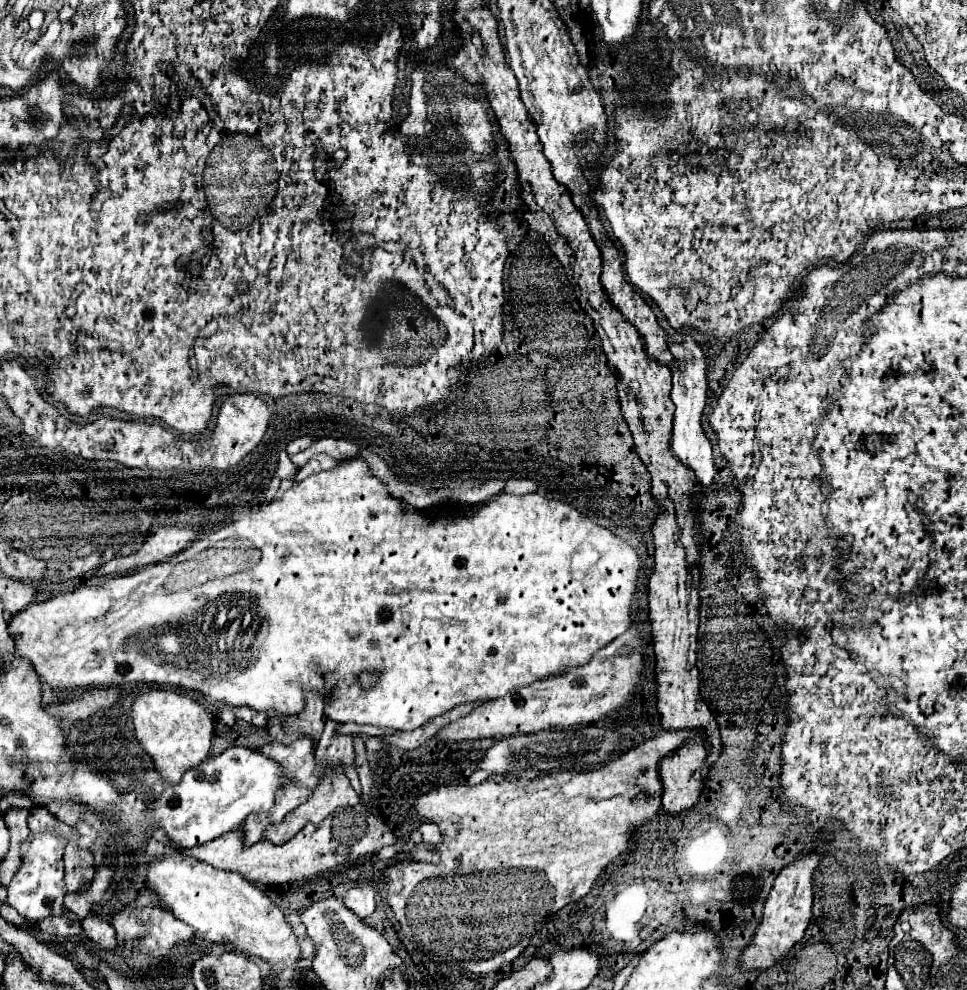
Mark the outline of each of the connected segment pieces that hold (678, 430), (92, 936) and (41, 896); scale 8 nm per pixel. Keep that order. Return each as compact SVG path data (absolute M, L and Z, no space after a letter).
M685 335L685 343L669 345L671 353L675 353L675 373L673 375L673 389L671 389L671 401L675 403L675 419L673 419L673 433L669 449L677 461L687 465L695 473L695 481L699 487L707 487L713 481L715 467L713 467L713 455L711 455L711 443L701 427L701 413L705 409L705 397L707 397L707 377L705 367L707 359L701 351L701 347L693 341L691 335Z
M89 915L83 919L83 931L91 943L95 943L103 951L113 951L117 947L115 941L115 931L109 923L105 923L99 915Z
M31 832L29 835L30 847L21 856L21 867L13 877L13 885L7 887L7 903L25 917L35 921L45 919L49 915L63 915L65 913L65 865L63 855L65 847L71 839L63 835L54 835L53 832Z

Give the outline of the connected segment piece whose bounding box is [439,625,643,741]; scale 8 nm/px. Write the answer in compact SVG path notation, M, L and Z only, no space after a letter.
M639 625L625 631L617 639L613 639L609 645L599 649L587 665L571 667L559 675L551 675L545 679L537 679L527 687L515 687L505 697L487 701L473 709L469 715L457 719L455 723L449 723L439 729L439 739L443 741L465 741L465 739L489 738L498 741L502 738L519 735L519 733L537 733L537 731L555 731L555 729L569 729L573 725L581 723L595 723L609 711L619 709L625 705L627 695L635 691L635 685L639 681L639 671L643 669L643 639L639 637Z

